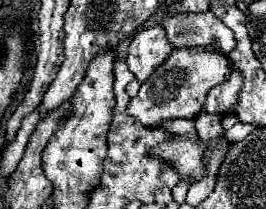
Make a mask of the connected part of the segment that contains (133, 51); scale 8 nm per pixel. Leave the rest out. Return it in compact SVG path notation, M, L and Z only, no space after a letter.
M161 25L141 29L131 39L127 51L127 65L135 73L137 81L145 83L173 49L175 47L165 37L165 29Z

